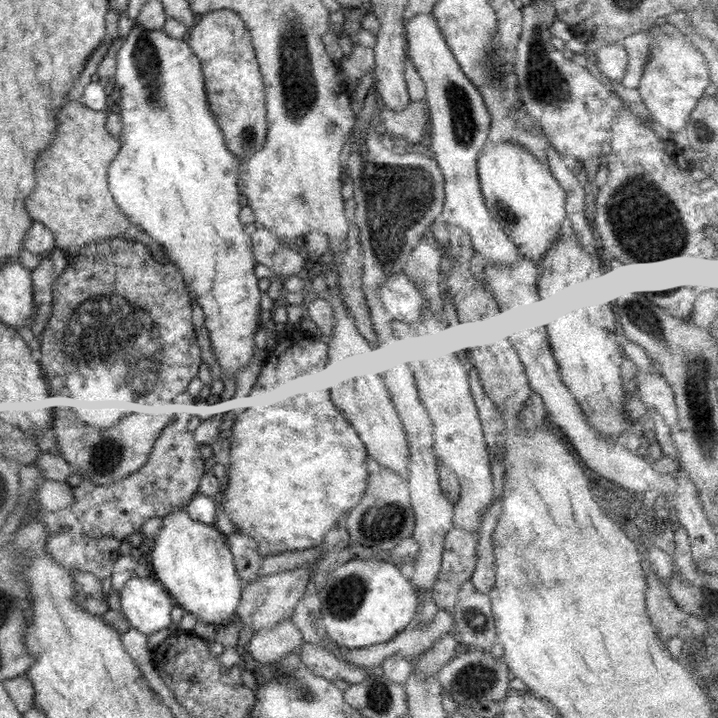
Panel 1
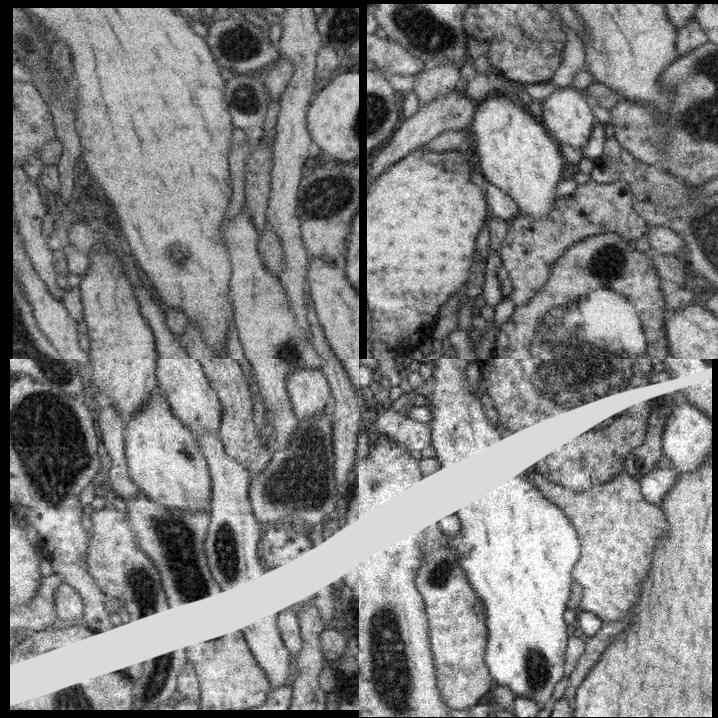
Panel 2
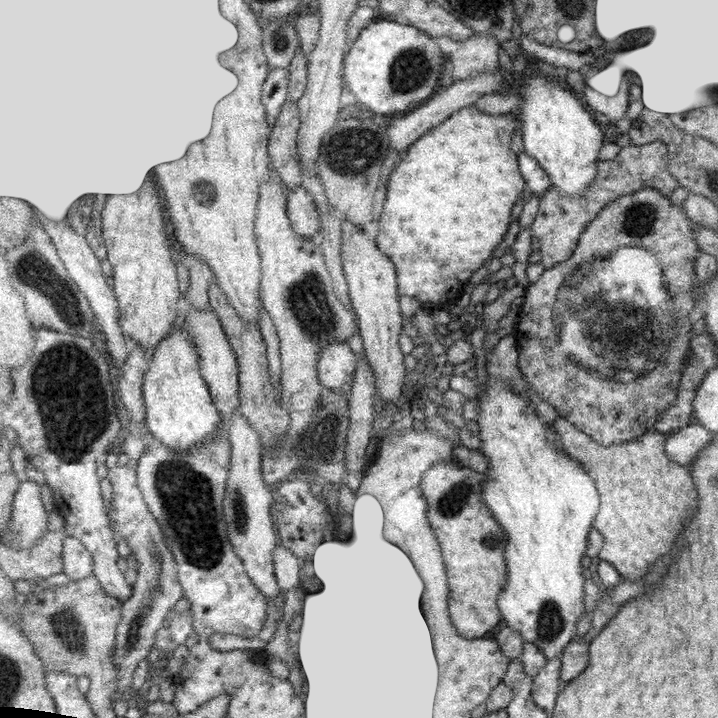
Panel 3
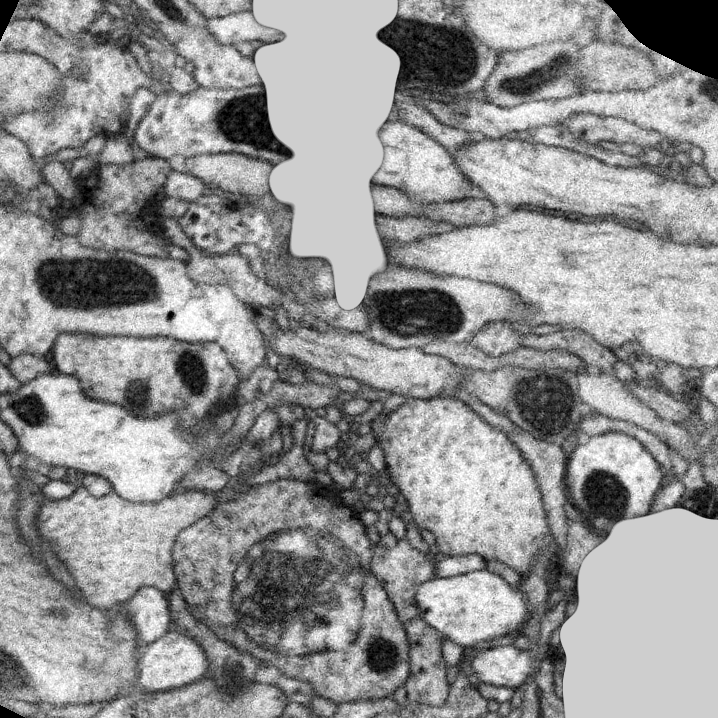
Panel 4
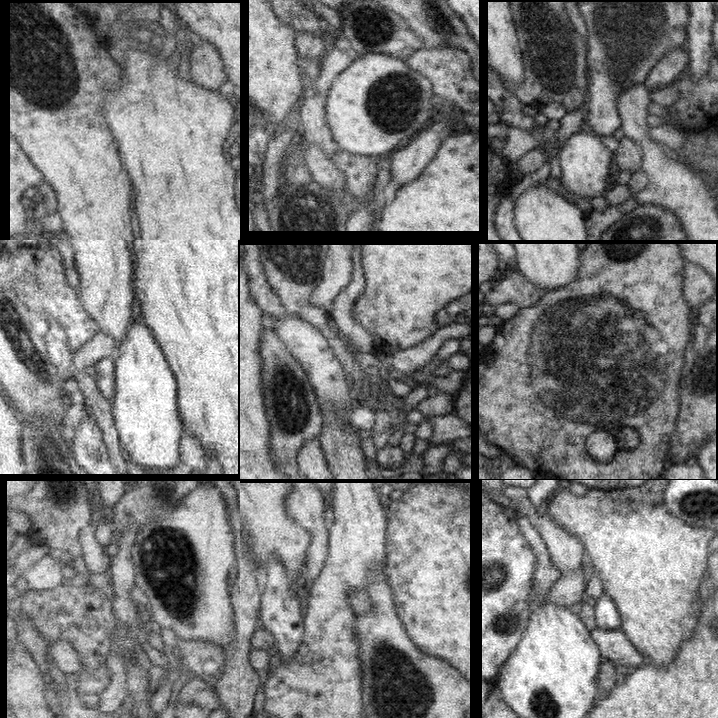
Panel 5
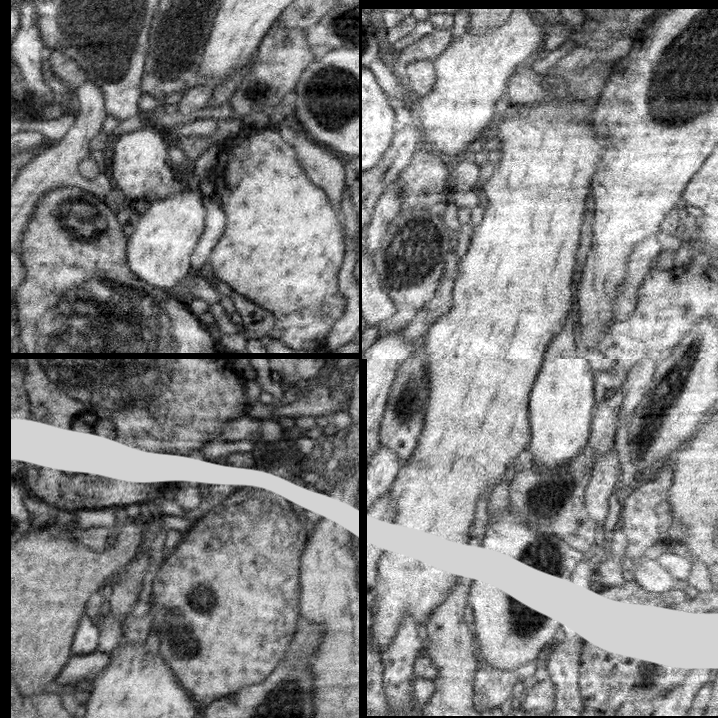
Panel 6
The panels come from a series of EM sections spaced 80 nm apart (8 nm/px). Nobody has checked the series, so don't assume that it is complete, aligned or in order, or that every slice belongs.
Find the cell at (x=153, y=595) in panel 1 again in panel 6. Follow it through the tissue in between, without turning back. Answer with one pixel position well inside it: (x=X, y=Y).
(x=138, y=170)

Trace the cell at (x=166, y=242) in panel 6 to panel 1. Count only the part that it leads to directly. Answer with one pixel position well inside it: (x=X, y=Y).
(x=192, y=561)

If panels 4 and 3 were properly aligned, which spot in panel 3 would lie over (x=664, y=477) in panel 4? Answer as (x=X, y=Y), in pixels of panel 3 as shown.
(x=373, y=20)

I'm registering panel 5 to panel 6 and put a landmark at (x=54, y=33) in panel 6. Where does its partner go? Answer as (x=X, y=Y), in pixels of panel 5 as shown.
(x=676, y=43)

